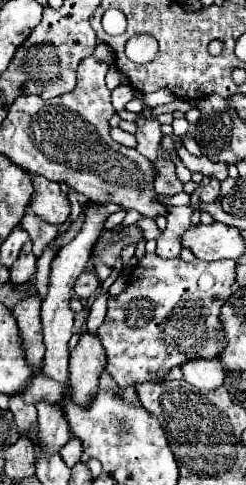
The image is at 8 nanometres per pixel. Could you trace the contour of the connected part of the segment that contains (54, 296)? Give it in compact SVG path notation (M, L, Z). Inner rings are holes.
M85 201L83 205L83 215L85 221L81 225L81 229L77 231L77 235L59 249L57 257L51 263L51 273L49 273L49 291L47 297L43 299L43 307L41 307L41 321L43 321L43 337L45 337L45 345L47 345L47 353L43 359L43 373L55 381L61 381L63 385L69 379L69 349L67 343L71 339L71 327L73 327L73 311L69 309L69 299L71 299L71 289L75 279L87 269L87 261L91 257L91 251L105 227L105 221L111 213L121 211L119 205L113 203L97 203L97 207L91 207L91 201Z

